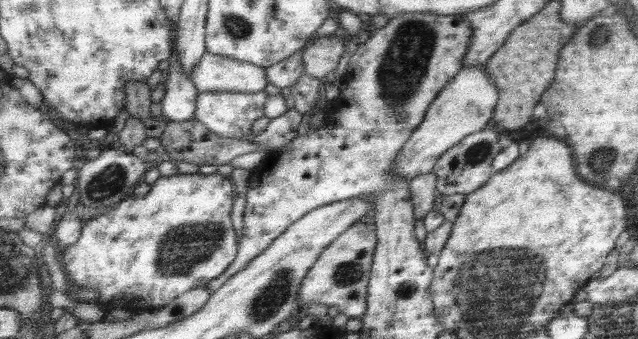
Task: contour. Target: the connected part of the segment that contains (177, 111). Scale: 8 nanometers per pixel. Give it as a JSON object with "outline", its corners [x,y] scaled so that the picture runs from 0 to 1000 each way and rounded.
{"outline":[[[279,142],[273,145],[273,159],[268,159],[268,174],[265,177],[265,230],[260,236],[260,274],[252,298],[252,316],[255,333],[254,339],[262,345],[265,354],[271,357],[293,357],[295,351],[304,348],[304,333],[307,327],[307,292],[312,280],[310,263],[306,257],[303,236],[288,218],[285,206],[285,192],[279,183],[279,168],[282,168]]]}

